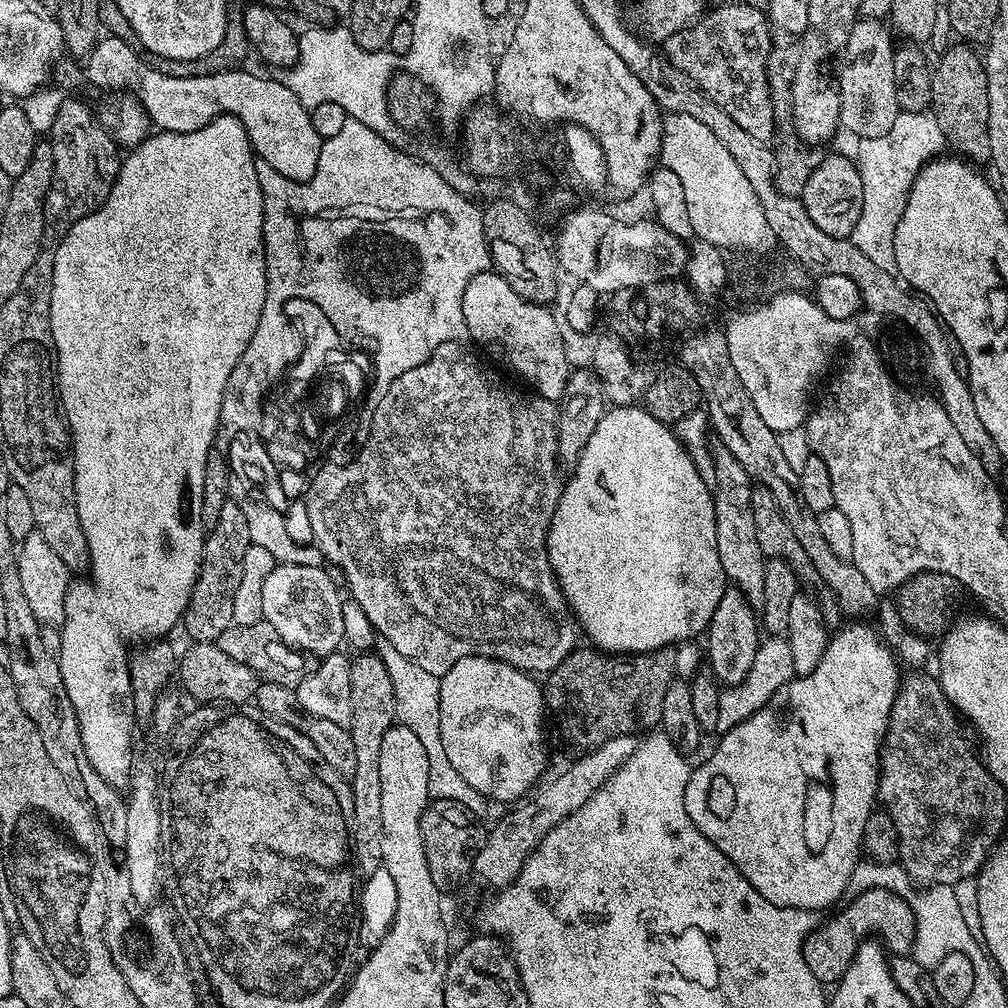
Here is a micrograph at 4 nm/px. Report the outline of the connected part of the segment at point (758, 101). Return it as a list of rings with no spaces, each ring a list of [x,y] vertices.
[[[732,2],[713,12],[705,11],[696,23],[663,41],[662,51],[683,76],[726,110],[746,134],[768,142],[777,131],[770,74],[766,70],[768,51],[774,46],[771,34],[770,21],[761,9]]]

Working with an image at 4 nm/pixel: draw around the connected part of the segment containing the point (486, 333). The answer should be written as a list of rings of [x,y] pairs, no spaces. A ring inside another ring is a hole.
[[[494,270],[476,274],[467,283],[462,300],[468,336],[491,350],[493,356],[524,379],[523,383],[531,386],[536,395],[559,402],[564,397],[570,365],[562,332],[550,311],[545,305],[526,302]]]

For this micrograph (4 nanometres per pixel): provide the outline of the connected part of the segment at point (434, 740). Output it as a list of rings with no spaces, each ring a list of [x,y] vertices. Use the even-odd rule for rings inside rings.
[[[381,643],[378,655],[384,661],[386,670],[390,674],[390,682],[394,686],[394,702],[396,703],[396,718],[399,723],[412,728],[414,734],[422,741],[422,746],[430,758],[430,782],[428,783],[428,795],[434,800],[449,800],[458,802],[468,815],[473,818],[484,818],[490,808],[490,802],[470,782],[465,782],[462,774],[450,766],[450,758],[446,758],[446,750],[442,747],[442,730],[440,729],[440,677],[422,670],[418,662],[410,662],[394,646]]]

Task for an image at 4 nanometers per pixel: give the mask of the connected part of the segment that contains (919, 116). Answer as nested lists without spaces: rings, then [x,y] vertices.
[[[901,110],[886,134],[873,140],[860,140],[858,146],[860,156],[855,157],[855,162],[862,178],[862,214],[858,214],[858,226],[854,226],[850,239],[874,266],[892,272],[892,231],[898,226],[898,218],[902,218],[902,210],[920,169],[945,151],[942,126],[938,126],[938,118],[931,110]]]

